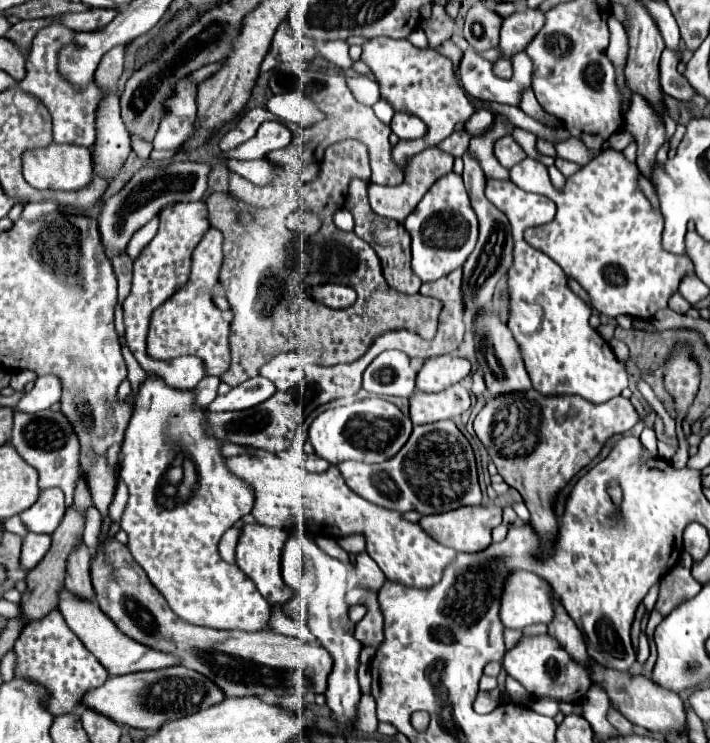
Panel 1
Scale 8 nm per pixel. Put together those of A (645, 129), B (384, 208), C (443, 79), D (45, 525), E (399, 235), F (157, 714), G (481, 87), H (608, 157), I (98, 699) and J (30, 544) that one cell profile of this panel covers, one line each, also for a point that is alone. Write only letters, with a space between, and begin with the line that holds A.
A
B
C
D
E
F I
G
H
J

